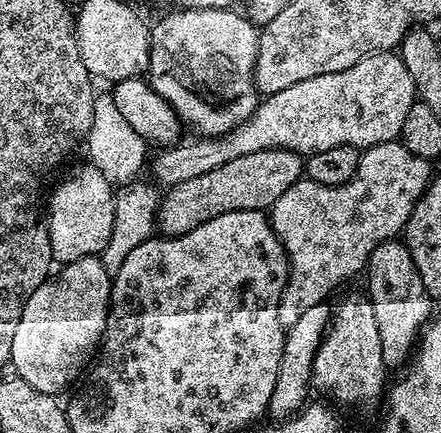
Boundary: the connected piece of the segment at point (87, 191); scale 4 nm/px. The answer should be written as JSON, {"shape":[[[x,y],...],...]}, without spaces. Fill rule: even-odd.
{"shape":[[[88,164],[63,180],[49,199],[51,217],[45,226],[51,241],[52,258],[61,265],[102,254],[112,237],[115,189],[112,189],[112,182],[101,167]]]}

